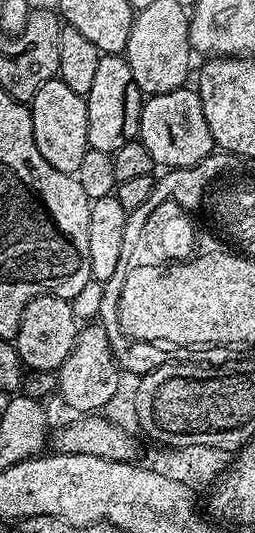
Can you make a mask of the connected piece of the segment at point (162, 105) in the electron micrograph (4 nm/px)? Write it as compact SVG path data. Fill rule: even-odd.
M184 85L176 91L150 96L143 104L139 122L139 142L149 149L153 161L160 168L191 167L205 161L216 150L213 133L209 133L209 121L205 121L205 109L201 109L198 90Z

